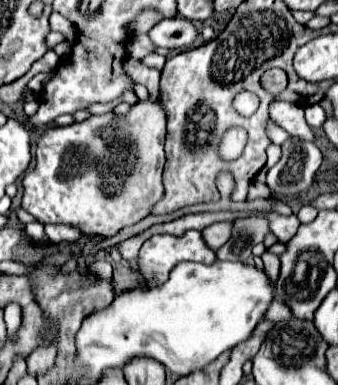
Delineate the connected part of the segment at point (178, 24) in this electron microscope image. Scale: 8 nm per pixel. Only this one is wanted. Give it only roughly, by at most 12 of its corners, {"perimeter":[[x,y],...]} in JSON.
{"perimeter":[[167,18],[149,30],[161,48],[187,48],[197,28],[185,18]]}

